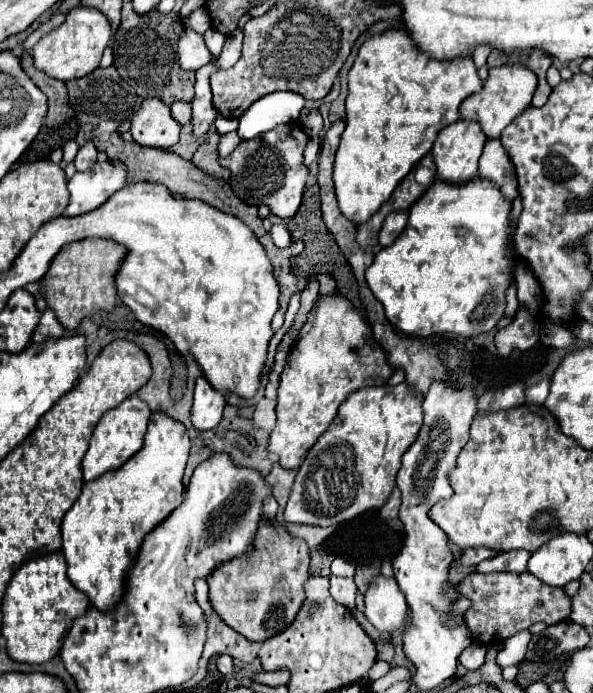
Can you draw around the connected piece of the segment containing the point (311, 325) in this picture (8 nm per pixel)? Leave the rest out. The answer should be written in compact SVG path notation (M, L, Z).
M338 293L322 297L320 303L316 303L314 309L308 313L308 321L304 323L300 331L300 339L294 343L290 351L288 367L284 367L280 375L278 405L276 405L278 419L276 419L276 427L270 433L270 441L268 441L268 451L278 455L278 463L284 469L300 467L302 457L312 449L318 437L330 427L340 403L344 403L350 393L364 389L364 387L386 385L386 381L392 377L392 367L388 365L386 357L380 357L382 353L376 353L376 347L372 345L372 341L374 339L372 339L372 333L366 321L352 307L352 303Z

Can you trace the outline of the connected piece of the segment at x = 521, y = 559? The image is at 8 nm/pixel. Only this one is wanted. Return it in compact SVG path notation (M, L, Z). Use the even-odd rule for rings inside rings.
M514 549L514 551L502 551L492 559L482 561L476 569L480 573L492 573L492 571L514 571L514 573L522 573L526 571L528 559L532 553L528 553L526 549Z

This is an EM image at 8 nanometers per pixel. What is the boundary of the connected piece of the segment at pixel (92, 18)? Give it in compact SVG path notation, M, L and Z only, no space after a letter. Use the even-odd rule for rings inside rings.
M74 7L66 15L66 21L46 33L32 49L34 55L34 65L42 69L46 75L60 79L60 81L70 81L76 77L84 77L92 73L100 65L102 51L112 39L112 29L108 25L108 19L104 13L98 9L88 9L88 7Z

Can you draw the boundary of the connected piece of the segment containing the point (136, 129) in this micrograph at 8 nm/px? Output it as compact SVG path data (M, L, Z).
M146 99L132 117L132 137L140 145L170 149L180 135L180 125L172 119L170 107L160 99Z

